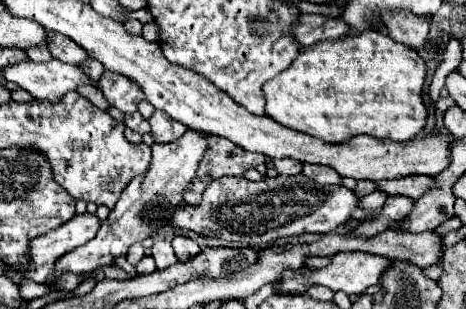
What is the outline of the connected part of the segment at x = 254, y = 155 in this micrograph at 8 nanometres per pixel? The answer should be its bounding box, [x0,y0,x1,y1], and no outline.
[184,136,266,206]

